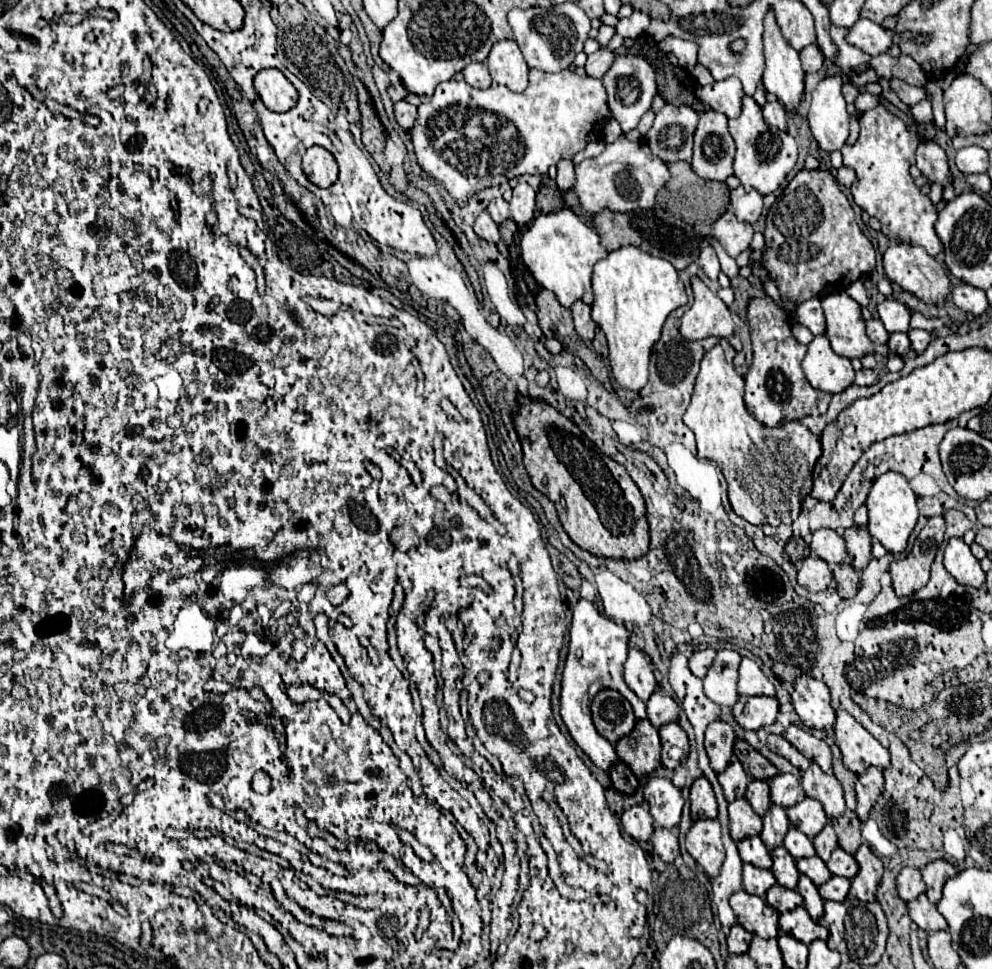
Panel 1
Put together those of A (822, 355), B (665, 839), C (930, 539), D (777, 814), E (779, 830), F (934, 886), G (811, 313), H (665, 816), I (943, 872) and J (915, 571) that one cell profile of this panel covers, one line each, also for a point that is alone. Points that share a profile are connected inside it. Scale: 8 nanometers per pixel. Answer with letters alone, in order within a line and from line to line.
A
B
C J
D E
F I
G
H

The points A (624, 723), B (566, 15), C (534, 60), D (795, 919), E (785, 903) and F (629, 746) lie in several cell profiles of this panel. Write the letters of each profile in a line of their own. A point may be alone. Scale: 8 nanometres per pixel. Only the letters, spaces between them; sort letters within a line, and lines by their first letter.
A
B C
D
E
F

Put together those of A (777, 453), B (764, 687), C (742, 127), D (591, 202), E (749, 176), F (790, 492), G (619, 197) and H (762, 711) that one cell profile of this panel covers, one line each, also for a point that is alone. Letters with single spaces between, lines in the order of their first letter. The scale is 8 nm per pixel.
A F
B
C E
D G
H

